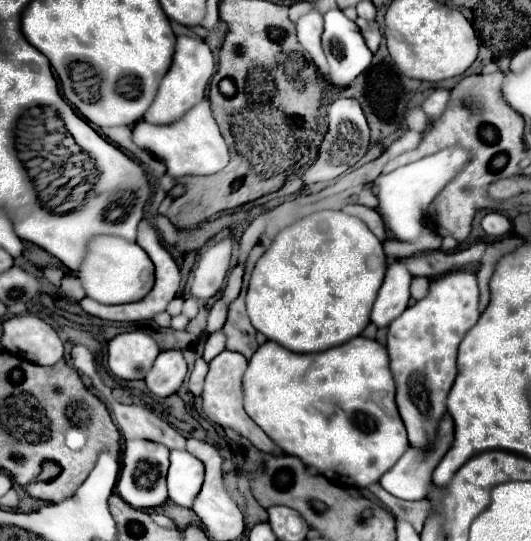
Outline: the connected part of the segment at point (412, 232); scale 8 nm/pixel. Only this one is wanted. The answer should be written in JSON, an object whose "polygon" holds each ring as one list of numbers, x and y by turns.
{"polygon":[[462,148,442,150,438,154,426,156,412,164,406,164,390,174,382,174,376,178,376,196,378,196,378,212,384,220,386,230,394,234,396,240,416,240,424,230,422,216,436,194,470,162,470,154]]}

